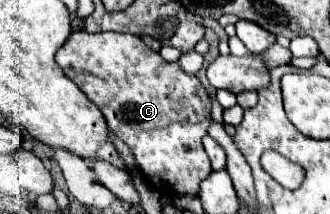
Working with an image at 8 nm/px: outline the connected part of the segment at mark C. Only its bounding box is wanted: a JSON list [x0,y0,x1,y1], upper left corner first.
[55,32,213,196]

